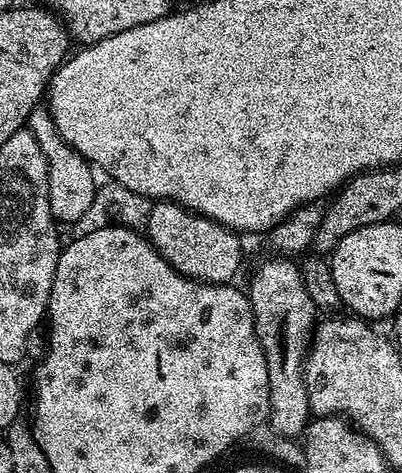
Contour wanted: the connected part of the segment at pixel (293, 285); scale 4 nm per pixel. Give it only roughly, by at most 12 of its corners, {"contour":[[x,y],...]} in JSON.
{"contour":[[296,260],[247,285],[269,380],[268,424],[311,420],[305,355],[319,320]]}

